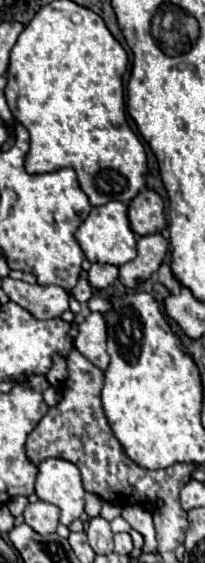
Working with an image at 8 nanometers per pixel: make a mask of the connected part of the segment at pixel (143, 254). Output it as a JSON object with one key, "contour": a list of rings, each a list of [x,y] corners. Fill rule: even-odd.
{"contour":[[[161,234],[141,236],[137,240],[137,258],[119,266],[119,282],[127,288],[137,288],[159,270],[167,252],[167,240]]]}

